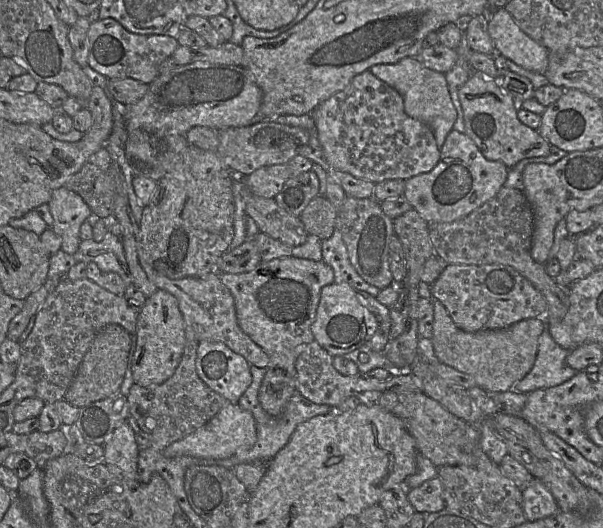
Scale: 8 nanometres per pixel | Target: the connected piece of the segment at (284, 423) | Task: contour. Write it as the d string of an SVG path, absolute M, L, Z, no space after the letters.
M250 365L250 371L252 375L252 383L239 398L237 405L253 414L257 425L257 441L255 445L248 451L238 452L236 455L230 458L216 461L227 469L232 469L234 466L242 463L268 463L288 443L289 439L299 424L315 416L331 413L333 412L333 409L335 409L329 405L313 403L309 399L302 396L299 392L296 392L289 399L289 402L283 413L280 416L273 417L263 410L258 400L259 387L267 369Z

